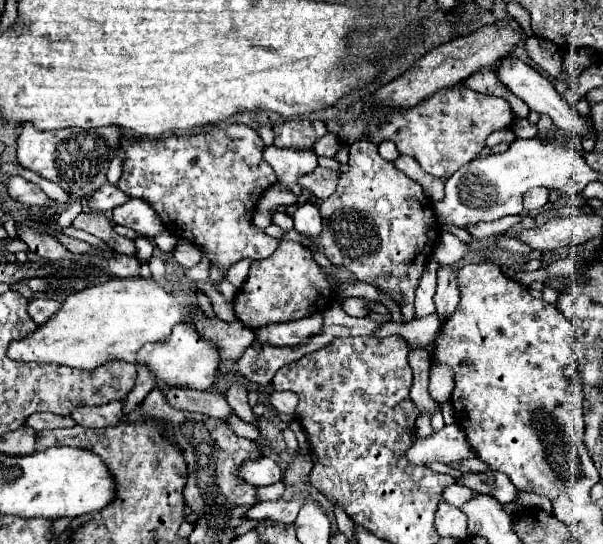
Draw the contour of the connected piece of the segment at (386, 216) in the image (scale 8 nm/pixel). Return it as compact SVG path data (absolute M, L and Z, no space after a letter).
M358 140L350 146L350 162L348 172L340 174L338 190L326 198L316 200L322 212L322 233L315 240L309 240L295 229L286 231L286 240L301 242L312 252L321 252L334 264L342 266L348 272L354 272L354 278L366 284L372 284L380 288L382 292L390 294L392 298L398 298L400 312L404 316L404 322L410 322L416 318L414 314L414 292L418 288L418 280L424 272L426 258L430 260L436 244L438 244L438 224L434 216L432 202L424 196L422 186L414 180L410 180L404 172L400 172L392 162L384 160L378 154L378 146L366 140Z

